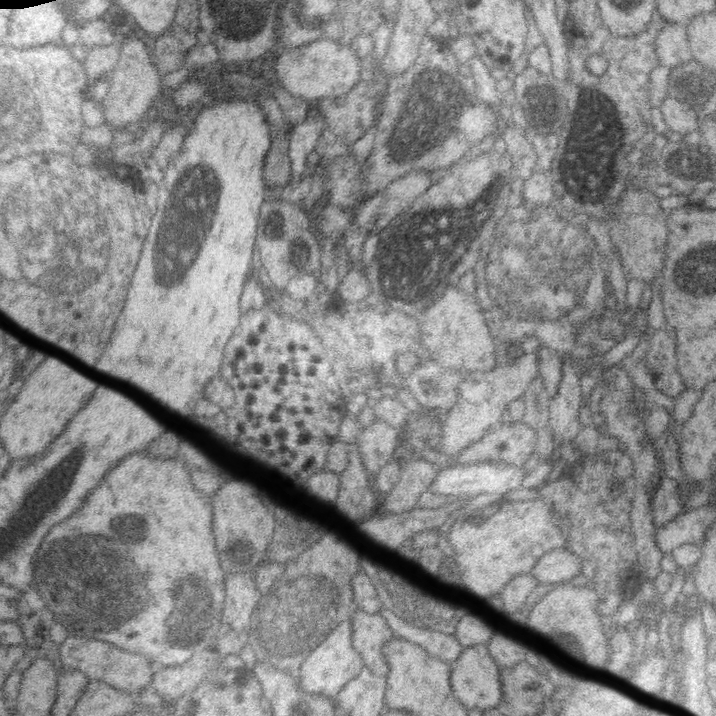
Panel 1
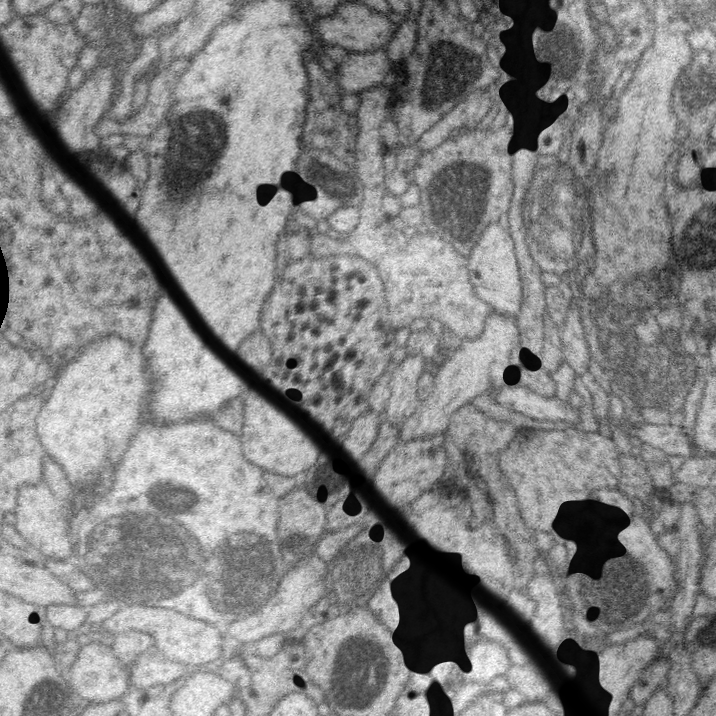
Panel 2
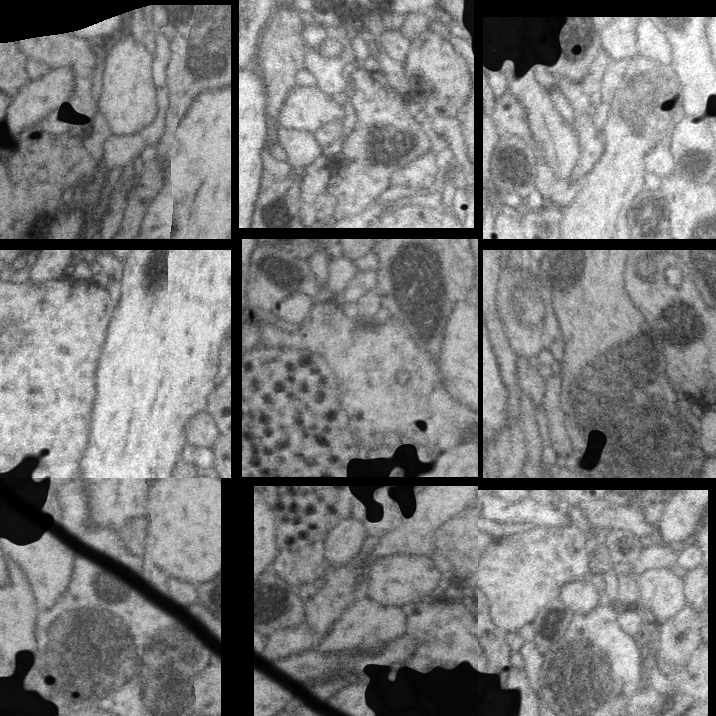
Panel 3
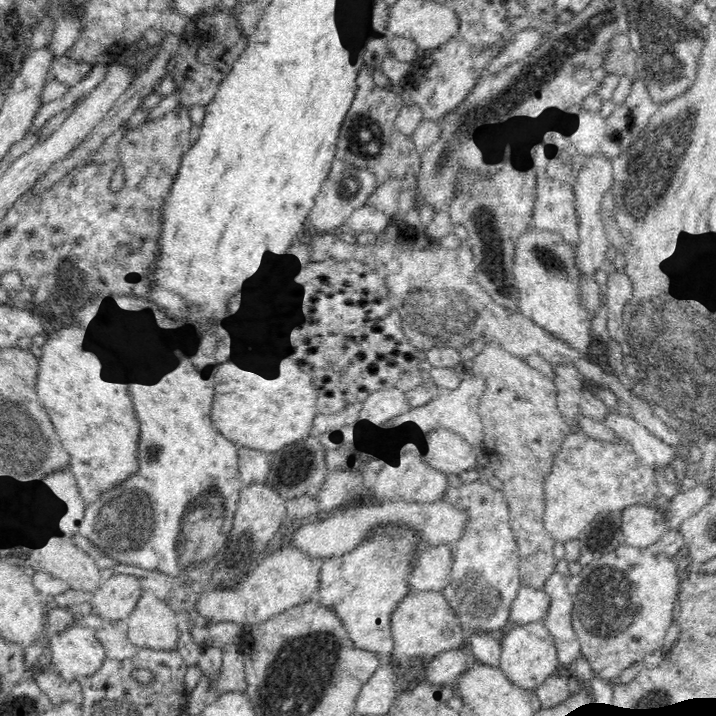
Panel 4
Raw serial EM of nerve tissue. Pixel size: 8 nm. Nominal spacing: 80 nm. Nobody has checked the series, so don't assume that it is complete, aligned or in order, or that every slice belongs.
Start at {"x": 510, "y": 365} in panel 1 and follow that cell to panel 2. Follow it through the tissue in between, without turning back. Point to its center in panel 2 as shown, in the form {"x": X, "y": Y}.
{"x": 475, "y": 369}

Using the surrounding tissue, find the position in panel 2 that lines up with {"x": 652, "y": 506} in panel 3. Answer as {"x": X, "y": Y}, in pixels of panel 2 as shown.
{"x": 680, "y": 427}

